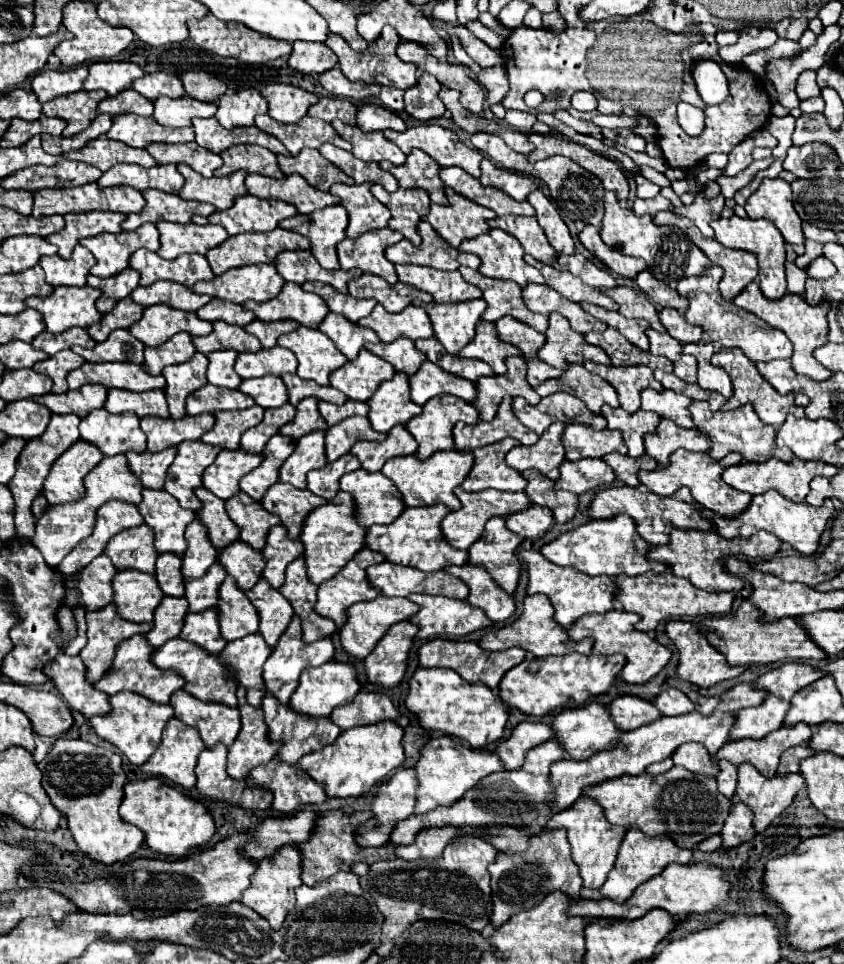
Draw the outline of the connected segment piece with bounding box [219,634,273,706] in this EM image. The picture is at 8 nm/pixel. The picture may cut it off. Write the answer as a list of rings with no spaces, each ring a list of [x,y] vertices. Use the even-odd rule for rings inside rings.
[[[251,634],[239,640],[227,642],[225,650],[219,654],[221,662],[231,668],[237,684],[247,688],[247,702],[251,706],[261,706],[267,692],[263,682],[263,662],[273,652],[271,646],[259,634]]]

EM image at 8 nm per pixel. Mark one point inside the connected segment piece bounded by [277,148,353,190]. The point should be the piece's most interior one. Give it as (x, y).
(320, 173)

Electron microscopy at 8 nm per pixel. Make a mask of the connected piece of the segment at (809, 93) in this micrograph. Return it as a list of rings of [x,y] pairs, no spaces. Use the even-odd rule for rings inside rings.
[[[811,70],[803,72],[797,82],[797,96],[801,100],[807,100],[807,98],[815,98],[819,94],[821,94],[821,88],[815,82],[815,72],[811,72]]]

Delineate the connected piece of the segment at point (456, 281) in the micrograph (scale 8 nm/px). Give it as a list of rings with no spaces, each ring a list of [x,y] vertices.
[[[399,264],[395,268],[403,284],[409,284],[417,290],[431,294],[435,302],[461,302],[461,300],[481,298],[481,290],[473,284],[467,284],[457,270],[443,272],[413,264]]]

